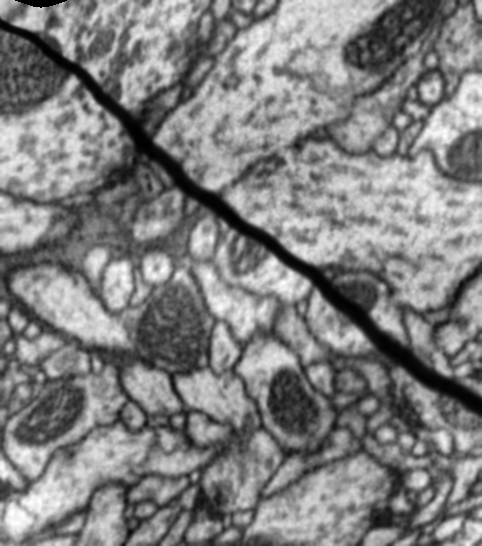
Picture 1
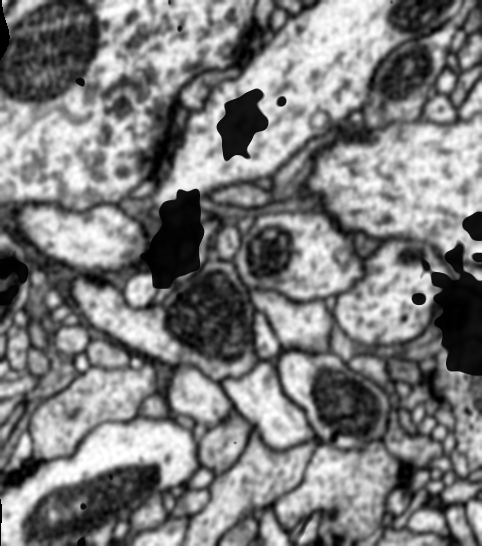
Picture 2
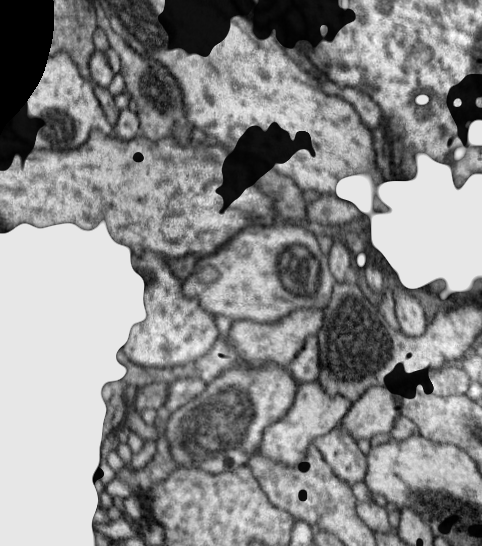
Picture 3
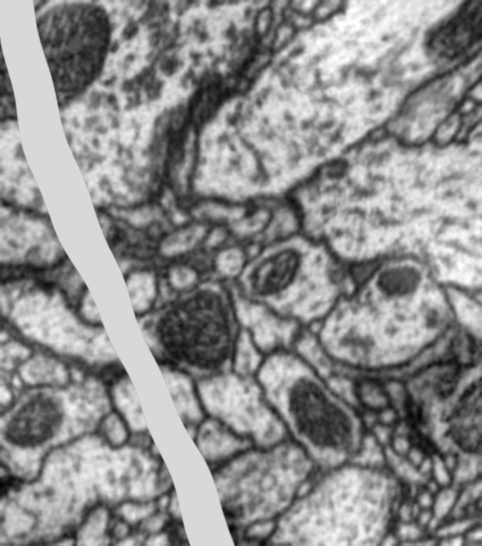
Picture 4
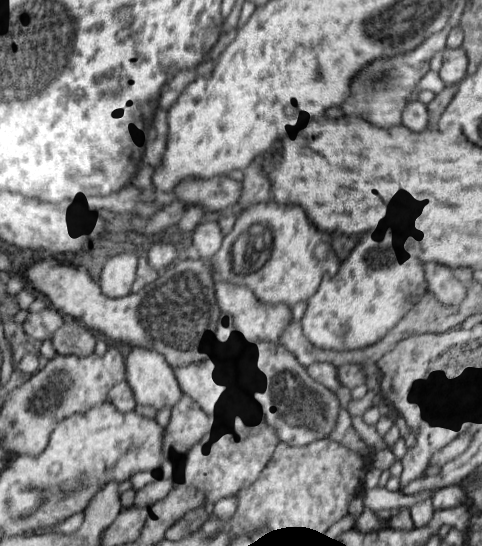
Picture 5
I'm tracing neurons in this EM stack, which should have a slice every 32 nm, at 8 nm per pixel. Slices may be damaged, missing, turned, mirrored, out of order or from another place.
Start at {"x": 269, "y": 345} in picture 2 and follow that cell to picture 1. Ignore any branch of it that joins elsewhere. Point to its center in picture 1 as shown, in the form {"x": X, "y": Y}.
{"x": 223, "y": 353}

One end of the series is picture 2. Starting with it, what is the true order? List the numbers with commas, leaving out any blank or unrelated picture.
2, 3, 5, 4, 1

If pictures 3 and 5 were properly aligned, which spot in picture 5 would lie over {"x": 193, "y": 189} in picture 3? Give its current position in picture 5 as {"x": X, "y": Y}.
{"x": 338, "y": 163}

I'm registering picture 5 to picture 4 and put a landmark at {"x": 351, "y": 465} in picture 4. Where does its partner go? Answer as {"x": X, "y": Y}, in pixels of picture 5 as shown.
{"x": 320, "y": 441}

